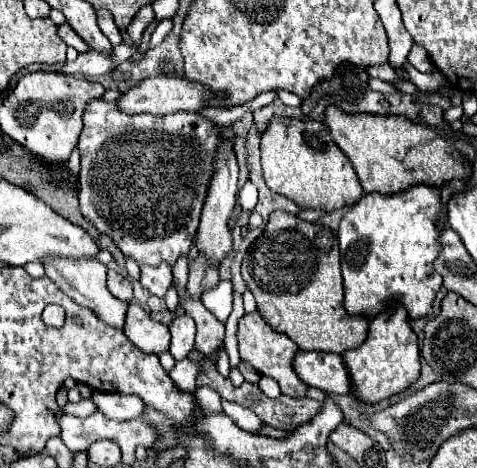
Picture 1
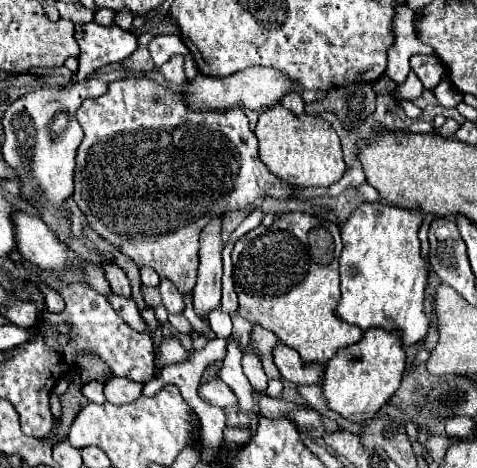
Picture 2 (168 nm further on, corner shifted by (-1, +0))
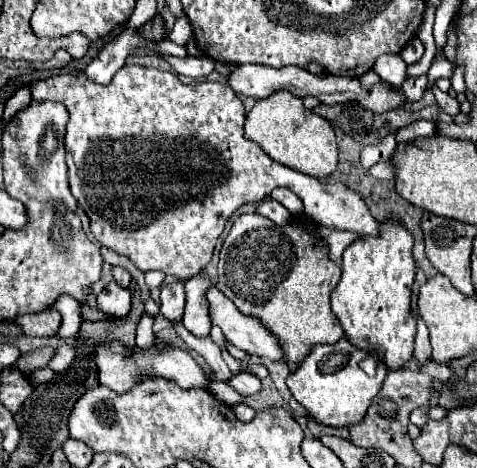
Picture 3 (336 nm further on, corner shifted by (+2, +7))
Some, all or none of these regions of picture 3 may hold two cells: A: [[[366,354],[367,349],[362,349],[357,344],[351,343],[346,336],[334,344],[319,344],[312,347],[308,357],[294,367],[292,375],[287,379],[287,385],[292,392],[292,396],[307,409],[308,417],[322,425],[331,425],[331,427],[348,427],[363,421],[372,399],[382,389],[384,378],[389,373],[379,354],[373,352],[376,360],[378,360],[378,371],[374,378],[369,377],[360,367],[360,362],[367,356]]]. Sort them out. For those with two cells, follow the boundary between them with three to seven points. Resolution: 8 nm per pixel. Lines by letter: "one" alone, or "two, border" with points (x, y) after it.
A: one

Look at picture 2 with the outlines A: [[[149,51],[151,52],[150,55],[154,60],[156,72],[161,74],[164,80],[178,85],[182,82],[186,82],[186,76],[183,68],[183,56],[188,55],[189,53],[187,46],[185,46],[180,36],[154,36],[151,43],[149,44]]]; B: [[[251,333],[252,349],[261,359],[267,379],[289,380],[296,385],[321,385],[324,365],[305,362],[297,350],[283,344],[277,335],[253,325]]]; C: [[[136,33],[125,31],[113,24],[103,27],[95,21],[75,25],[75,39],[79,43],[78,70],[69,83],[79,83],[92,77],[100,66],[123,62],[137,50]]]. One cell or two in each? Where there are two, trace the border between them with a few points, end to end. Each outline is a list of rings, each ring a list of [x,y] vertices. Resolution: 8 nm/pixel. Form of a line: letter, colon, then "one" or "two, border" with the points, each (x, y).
A: two, border (183, 55), (181, 53), (174, 54), (156, 68)
B: two, border (279, 341), (271, 349), (271, 358), (282, 377)
C: one

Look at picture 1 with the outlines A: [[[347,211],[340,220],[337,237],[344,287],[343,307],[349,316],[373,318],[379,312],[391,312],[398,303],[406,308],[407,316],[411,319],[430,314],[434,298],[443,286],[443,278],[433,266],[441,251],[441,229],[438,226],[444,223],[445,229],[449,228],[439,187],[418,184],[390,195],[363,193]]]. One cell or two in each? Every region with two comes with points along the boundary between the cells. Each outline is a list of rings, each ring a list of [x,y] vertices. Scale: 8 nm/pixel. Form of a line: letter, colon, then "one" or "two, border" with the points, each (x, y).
A: one

